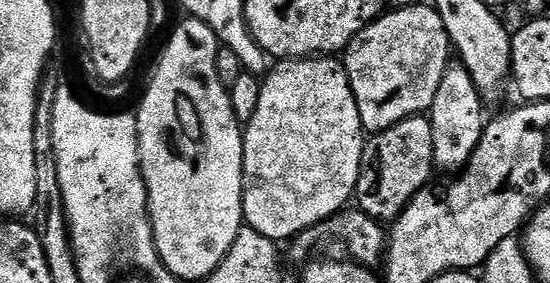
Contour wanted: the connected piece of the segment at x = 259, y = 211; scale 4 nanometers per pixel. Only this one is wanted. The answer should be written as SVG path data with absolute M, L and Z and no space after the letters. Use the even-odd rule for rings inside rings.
M317 56L314 58L294 58L291 60L280 60L263 75L260 84L260 95L258 96L258 108L254 116L243 127L244 131L244 220L247 229L254 232L262 232L262 236L272 239L280 244L285 240L291 240L303 230L317 226L320 222L325 222L328 218L333 218L339 214L353 201L360 175L360 165L362 164L362 152L366 141L366 131L362 120L358 116L358 104L354 100L354 92L350 88L348 74L344 70L343 61L332 56Z

